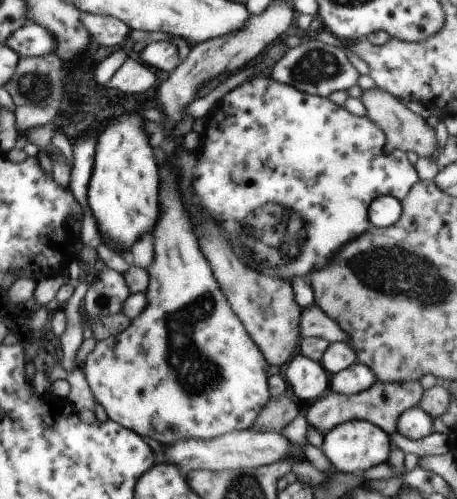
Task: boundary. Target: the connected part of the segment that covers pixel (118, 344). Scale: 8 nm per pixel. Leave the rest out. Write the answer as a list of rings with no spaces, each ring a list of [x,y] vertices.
[[[163,166],[165,169],[165,179],[163,179],[163,191],[158,199],[161,199],[160,207],[163,209],[163,215],[159,215],[159,227],[153,231],[153,260],[151,265],[145,269],[149,277],[146,293],[146,307],[142,309],[140,315],[130,321],[130,325],[120,333],[107,337],[106,339],[96,341],[94,349],[89,353],[84,361],[82,373],[85,382],[96,400],[96,403],[104,410],[106,417],[114,423],[121,424],[123,428],[133,431],[137,436],[147,440],[155,446],[171,446],[173,443],[187,440],[207,440],[232,432],[251,429],[254,426],[255,419],[264,406],[266,406],[269,389],[267,384],[267,367],[269,366],[263,355],[259,352],[257,345],[253,343],[251,337],[245,332],[239,319],[233,314],[230,306],[227,304],[226,297],[223,296],[217,281],[211,277],[212,269],[205,261],[205,255],[197,249],[197,241],[191,233],[191,225],[187,219],[187,213],[183,211],[183,205],[179,201],[179,193],[175,187],[175,172],[170,166]]]

